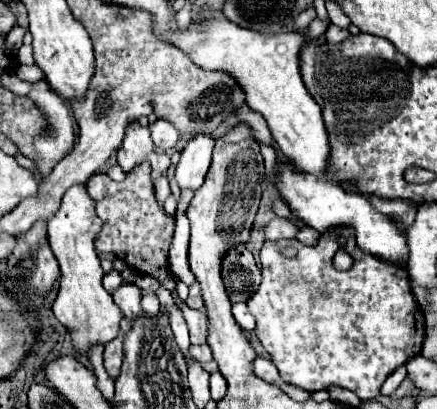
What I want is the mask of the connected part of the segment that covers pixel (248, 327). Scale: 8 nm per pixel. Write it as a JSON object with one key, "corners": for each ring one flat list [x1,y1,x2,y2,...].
{"corners":[[235,304,235,306,233,306,233,316,235,316,237,324,239,324,245,332,253,332,253,330,255,330,255,318,253,318,251,312,247,310,247,304]]}

